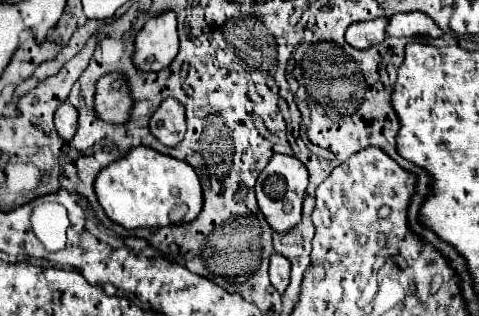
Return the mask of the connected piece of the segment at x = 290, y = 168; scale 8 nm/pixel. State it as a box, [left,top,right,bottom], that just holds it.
[255,155,307,233]

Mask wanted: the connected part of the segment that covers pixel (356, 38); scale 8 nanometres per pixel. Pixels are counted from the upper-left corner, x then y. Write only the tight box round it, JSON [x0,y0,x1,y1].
[345,19,387,49]

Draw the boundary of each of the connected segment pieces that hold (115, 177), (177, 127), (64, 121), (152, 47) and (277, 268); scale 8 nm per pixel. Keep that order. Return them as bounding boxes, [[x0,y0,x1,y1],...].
[[95,145,203,229],[149,99,185,147],[55,103,79,141],[133,11,179,71],[269,253,289,293]]

